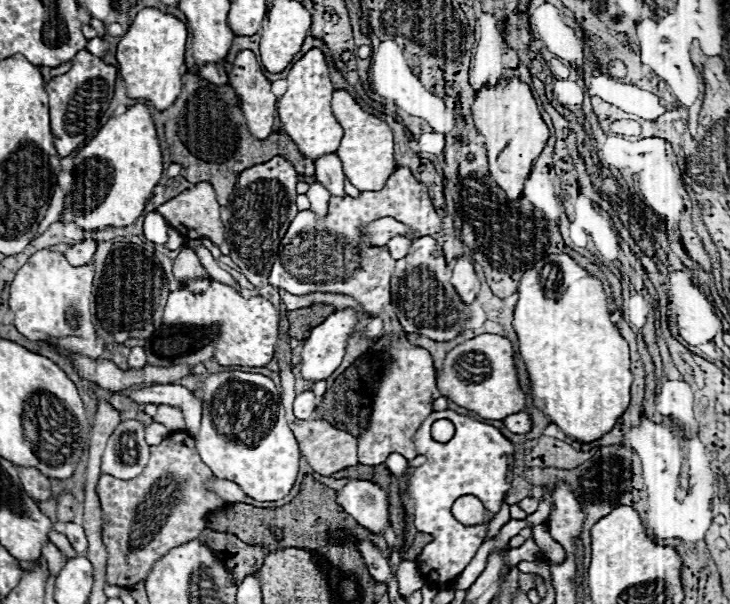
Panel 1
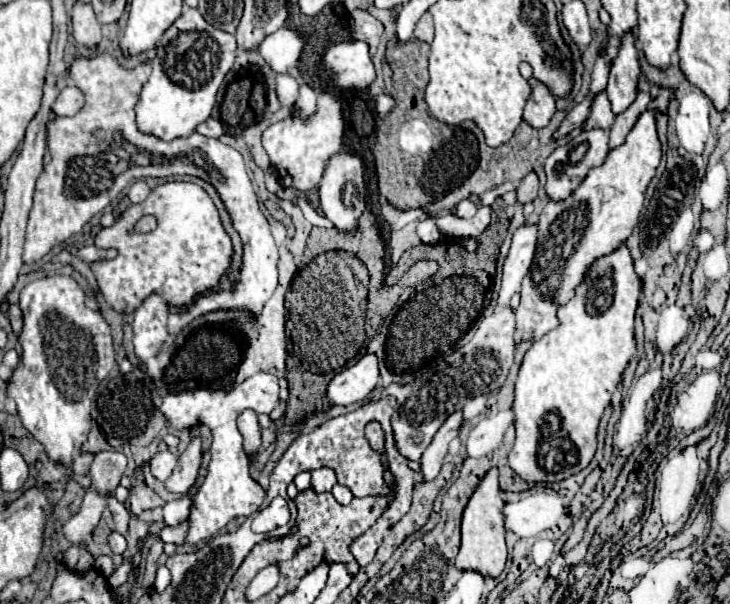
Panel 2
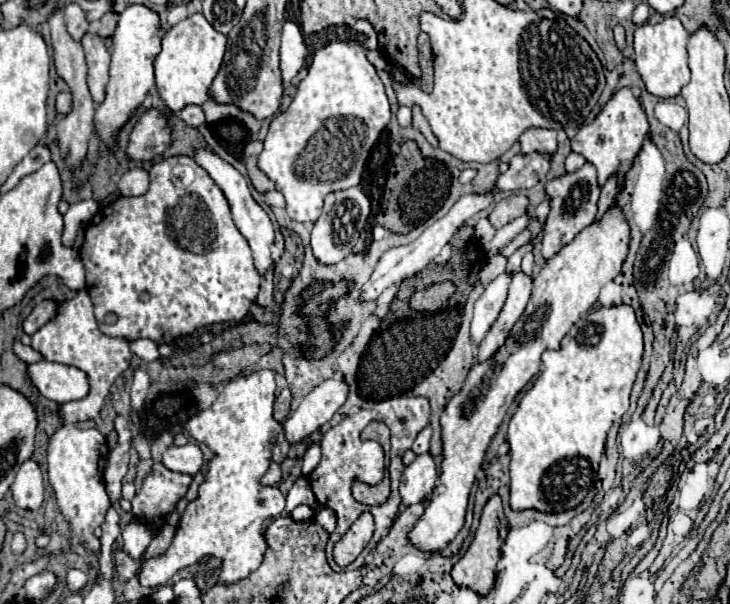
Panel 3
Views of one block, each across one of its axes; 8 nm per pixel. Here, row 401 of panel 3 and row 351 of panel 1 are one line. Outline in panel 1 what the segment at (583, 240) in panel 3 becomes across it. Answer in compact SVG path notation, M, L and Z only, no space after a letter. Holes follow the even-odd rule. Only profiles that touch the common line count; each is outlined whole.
M480 334L450 350L444 360L444 370L438 376L438 388L442 396L488 420L504 420L510 414L522 412L526 406L512 342L498 334Z

